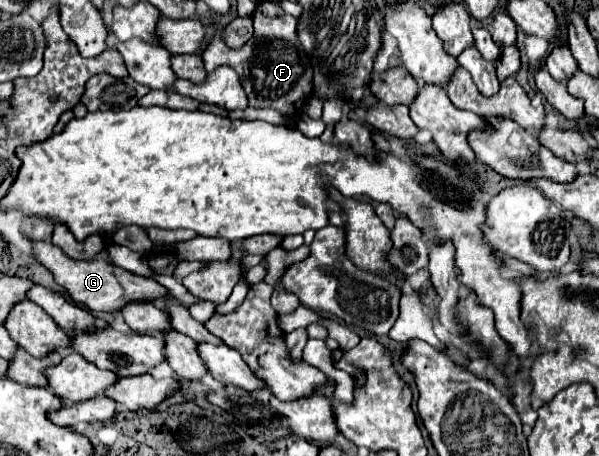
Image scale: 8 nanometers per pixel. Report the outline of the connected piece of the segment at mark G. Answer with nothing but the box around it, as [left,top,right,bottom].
[31,242,167,312]

